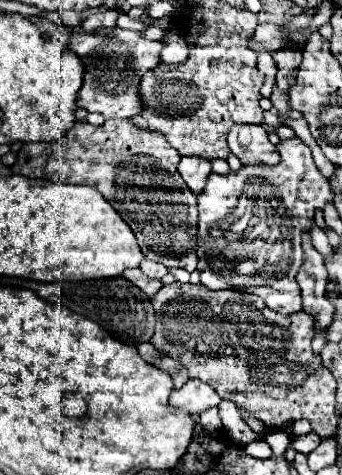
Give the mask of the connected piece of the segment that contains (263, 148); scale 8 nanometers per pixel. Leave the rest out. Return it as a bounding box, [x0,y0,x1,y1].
[229,125,281,165]

